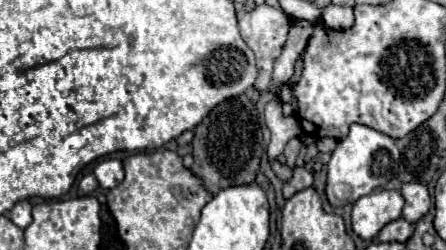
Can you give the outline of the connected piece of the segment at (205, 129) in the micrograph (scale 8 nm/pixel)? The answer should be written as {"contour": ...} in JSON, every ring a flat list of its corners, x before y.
{"contour":[[242,94,218,104,196,126,192,140,192,172,202,180,210,194,216,194,216,190,224,190,224,186,242,186,244,182,254,182,262,152,262,134,254,104,246,94]]}

